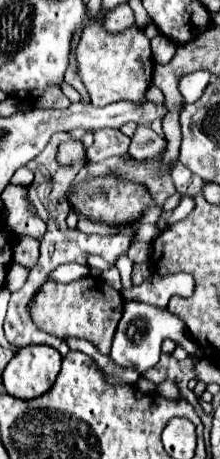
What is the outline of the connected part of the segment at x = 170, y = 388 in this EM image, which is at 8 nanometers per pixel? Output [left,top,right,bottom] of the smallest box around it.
[157,381,182,400]

